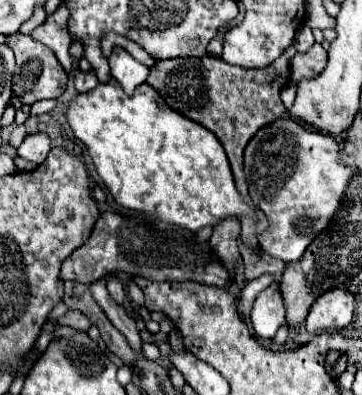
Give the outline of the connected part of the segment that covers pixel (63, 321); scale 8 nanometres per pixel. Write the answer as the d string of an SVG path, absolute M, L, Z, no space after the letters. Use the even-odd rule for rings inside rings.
M72 309L72 311L68 311L64 317L58 319L58 325L68 325L68 327L74 327L74 329L78 329L78 331L86 331L92 323L86 319L86 315L82 315L80 311Z

